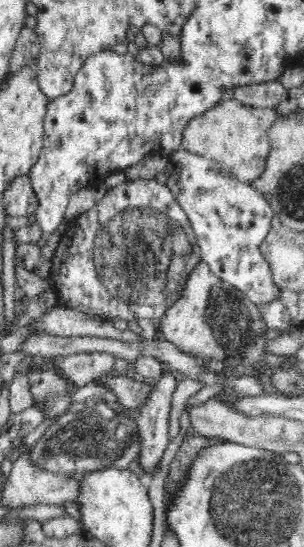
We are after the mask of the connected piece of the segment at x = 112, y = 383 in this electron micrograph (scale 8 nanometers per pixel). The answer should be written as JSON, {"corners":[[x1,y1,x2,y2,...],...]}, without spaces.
{"corners":[[114,369,96,378,95,381,105,386,105,389,111,390,120,405,129,410,141,408,152,387,151,381,139,382,135,378,128,377,126,373,118,373]]}

